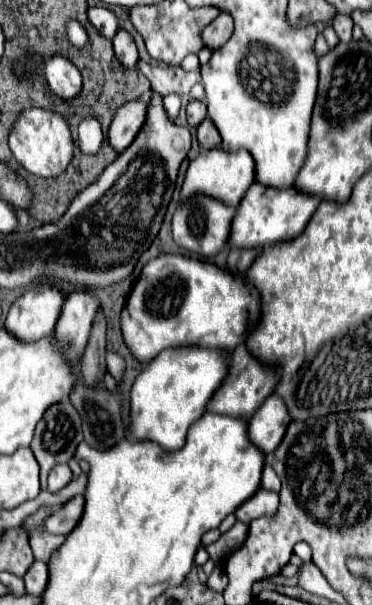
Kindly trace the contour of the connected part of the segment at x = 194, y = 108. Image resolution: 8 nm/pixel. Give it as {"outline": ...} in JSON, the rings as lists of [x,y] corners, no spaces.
{"outline":[[[189,101],[187,105],[187,123],[197,127],[207,117],[207,107],[203,101]]]}

